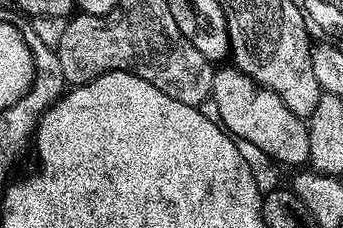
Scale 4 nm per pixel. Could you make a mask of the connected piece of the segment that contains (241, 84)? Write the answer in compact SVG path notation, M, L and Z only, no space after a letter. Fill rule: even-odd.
M218 66L213 72L211 101L219 109L221 126L234 139L242 139L255 145L255 149L263 149L263 153L267 153L267 157L271 157L278 165L286 163L292 169L297 169L308 164L310 142L306 120L291 113L291 109L283 105L283 101L274 91L247 77L237 66L228 66Z

